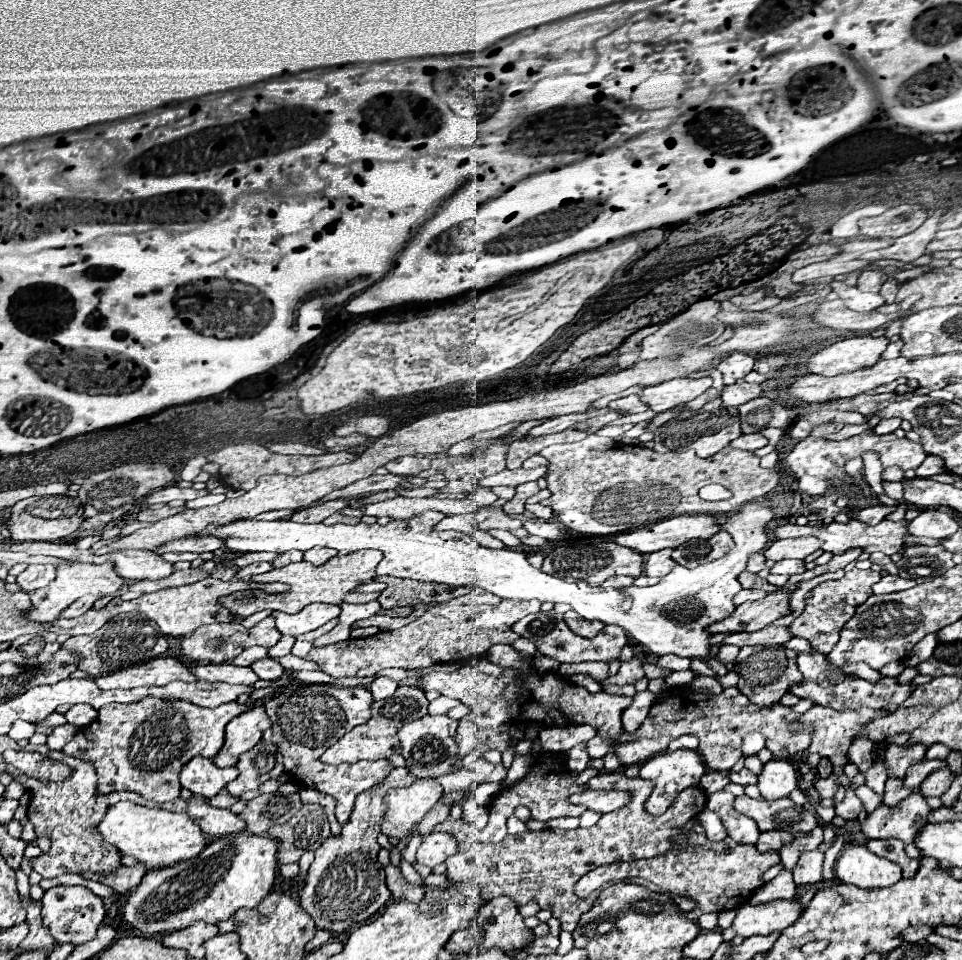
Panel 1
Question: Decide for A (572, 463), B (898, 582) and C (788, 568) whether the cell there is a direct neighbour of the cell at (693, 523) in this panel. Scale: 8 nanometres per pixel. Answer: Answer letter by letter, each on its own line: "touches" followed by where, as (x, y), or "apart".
A: touches (695, 513)
B: apart
C: apart

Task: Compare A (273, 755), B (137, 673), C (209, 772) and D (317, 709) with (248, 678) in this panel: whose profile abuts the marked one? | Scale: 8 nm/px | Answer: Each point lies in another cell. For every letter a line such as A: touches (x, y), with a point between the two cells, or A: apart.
A: apart
B: touches (193, 673)
C: apart
D: apart

